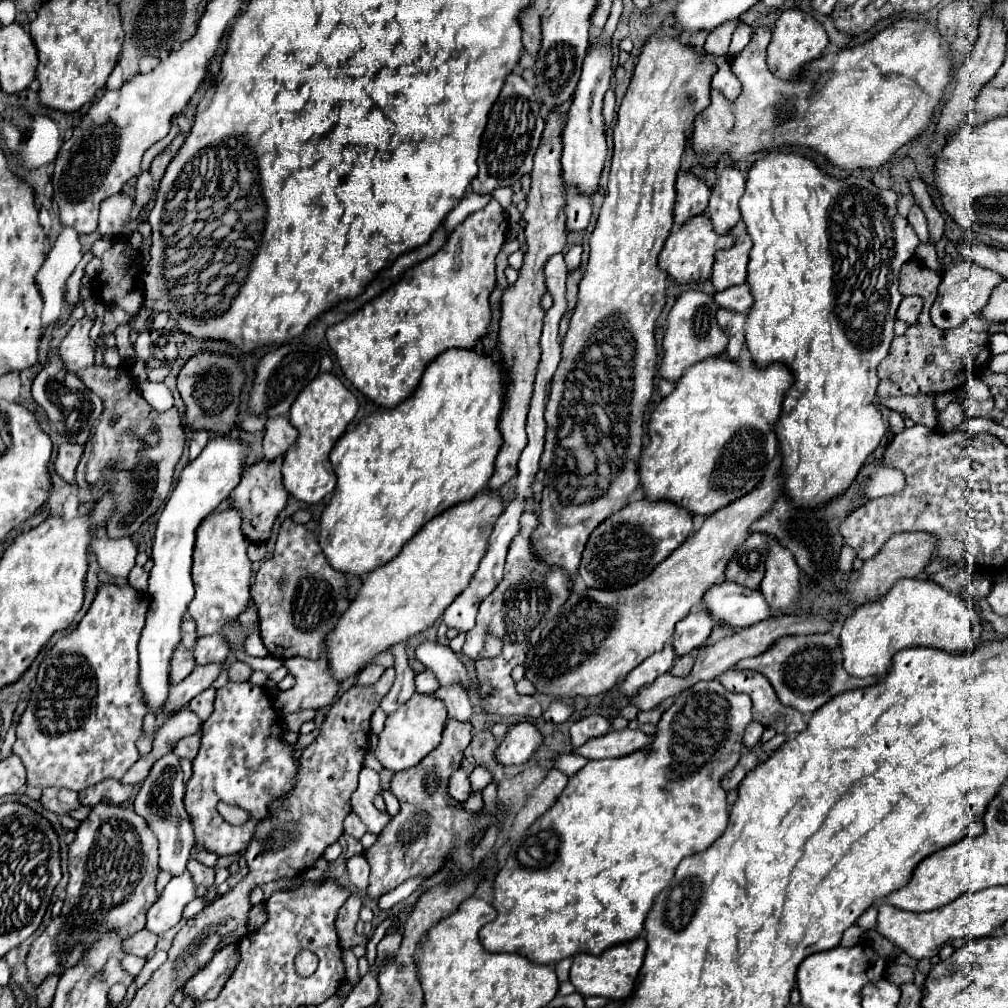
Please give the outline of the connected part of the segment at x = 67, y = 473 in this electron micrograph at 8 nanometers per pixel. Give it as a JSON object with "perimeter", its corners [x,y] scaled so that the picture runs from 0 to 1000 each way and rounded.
{"perimeter":[[[62,439],[58,445],[58,453],[56,453],[56,467],[58,471],[67,477],[73,479],[73,471],[75,471],[75,461],[81,453],[81,441],[73,441],[73,439]]]}

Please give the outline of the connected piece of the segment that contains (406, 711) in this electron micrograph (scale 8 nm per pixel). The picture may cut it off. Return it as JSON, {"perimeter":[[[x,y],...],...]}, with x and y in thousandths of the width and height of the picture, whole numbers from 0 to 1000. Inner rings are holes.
{"perimeter":[[[411,688],[397,703],[385,709],[381,725],[377,727],[375,739],[371,743],[375,755],[389,765],[399,765],[417,757],[427,745],[431,745],[438,735],[438,725],[444,707],[442,697],[433,691],[433,688]]]}

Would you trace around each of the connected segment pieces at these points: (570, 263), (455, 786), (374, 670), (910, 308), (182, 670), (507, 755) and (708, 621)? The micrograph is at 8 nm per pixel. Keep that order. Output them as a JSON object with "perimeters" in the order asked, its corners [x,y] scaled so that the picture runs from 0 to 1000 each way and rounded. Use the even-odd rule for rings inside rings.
{"perimeters":[[[[575,243],[565,245],[563,251],[560,253],[560,257],[562,257],[562,265],[563,265],[563,269],[573,267],[573,265],[575,265],[575,257],[577,257],[577,245],[575,245]]],[[[454,761],[448,771],[446,771],[446,789],[460,797],[464,791],[466,791],[466,785],[468,785],[468,779],[466,779],[466,771],[464,771],[464,765],[460,761]]],[[[367,658],[367,660],[363,660],[359,664],[359,668],[357,668],[357,672],[355,672],[353,678],[355,680],[369,680],[369,678],[373,678],[379,672],[379,668],[381,668],[381,662]]],[[[909,293],[897,295],[895,301],[893,301],[893,305],[891,305],[891,316],[899,318],[901,322],[905,322],[907,314],[911,314],[913,307],[915,307],[915,295],[909,295]]],[[[181,642],[175,644],[173,652],[169,656],[169,676],[171,676],[171,680],[185,674],[188,670],[188,666],[192,664],[192,660],[194,660],[194,656],[192,656],[190,646],[181,644]]],[[[518,715],[504,723],[500,735],[492,743],[492,753],[498,759],[520,759],[536,739],[538,739],[536,725],[528,717]]],[[[694,604],[690,610],[683,610],[677,616],[673,616],[671,626],[669,626],[669,646],[671,650],[681,650],[687,644],[696,642],[696,638],[702,634],[708,614],[700,608],[700,604]]]]}

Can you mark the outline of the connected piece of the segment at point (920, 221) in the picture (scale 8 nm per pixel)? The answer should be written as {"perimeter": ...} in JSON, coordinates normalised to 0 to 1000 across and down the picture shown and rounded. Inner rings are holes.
{"perimeter":[[[907,203],[905,207],[903,207],[903,213],[901,213],[901,219],[903,219],[903,223],[907,225],[907,229],[909,229],[909,233],[911,233],[911,237],[913,237],[913,241],[923,241],[923,231],[921,231],[921,221],[919,221],[919,215],[917,215],[917,211],[915,211],[915,207],[913,207],[913,203]]]}

